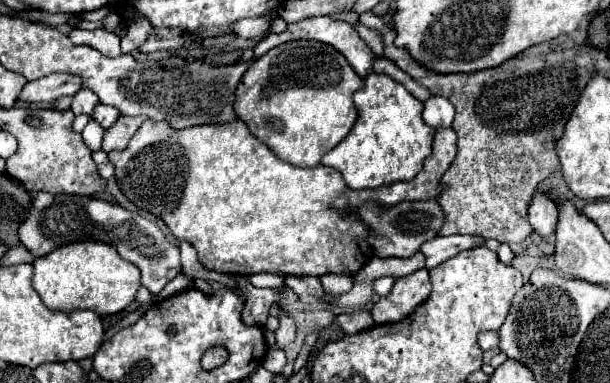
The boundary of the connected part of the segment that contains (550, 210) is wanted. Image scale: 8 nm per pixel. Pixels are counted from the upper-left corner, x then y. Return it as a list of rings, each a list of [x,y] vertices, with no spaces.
[[[545,192],[533,196],[529,206],[529,224],[543,240],[553,236],[557,226],[557,206],[549,196],[545,196]]]

